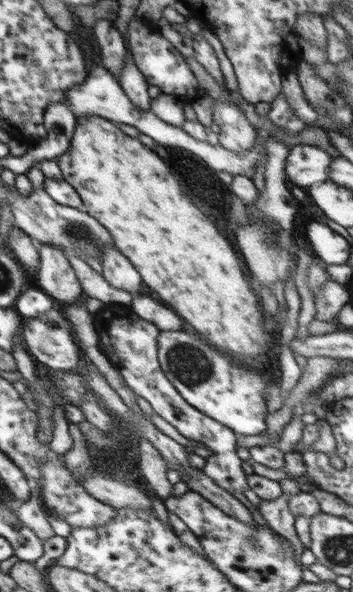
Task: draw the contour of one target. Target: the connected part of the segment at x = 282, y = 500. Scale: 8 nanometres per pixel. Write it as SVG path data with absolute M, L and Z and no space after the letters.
M282 492L281 496L275 500L262 500L258 508L262 514L262 518L267 521L267 524L269 524L277 534L290 542L293 549L293 558L302 565L300 558L302 557L305 547L303 543L299 541L299 537L297 537L297 533L295 532L295 517L289 510L289 497L290 494L288 492Z

